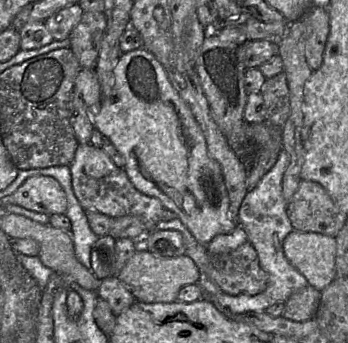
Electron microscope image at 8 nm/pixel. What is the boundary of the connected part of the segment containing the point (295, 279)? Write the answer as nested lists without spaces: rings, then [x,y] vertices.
[[[282,150],[273,167],[262,177],[255,188],[246,193],[238,209],[238,225],[245,231],[248,238],[247,241],[252,244],[257,252],[261,268],[268,275],[267,287],[261,293],[255,295],[229,295],[212,282],[206,273],[209,254],[205,246],[194,238],[180,219],[175,218],[168,221],[159,221],[149,230],[169,229],[178,231],[185,245],[185,255],[190,257],[197,266],[199,271],[197,285],[204,292],[204,296],[214,298],[234,315],[249,311],[264,312],[270,305],[278,302],[284,303],[291,294],[308,286],[308,282],[304,275],[288,261],[283,251],[284,239],[294,230],[287,215],[287,203],[282,191],[282,179],[288,163],[289,156]]]

